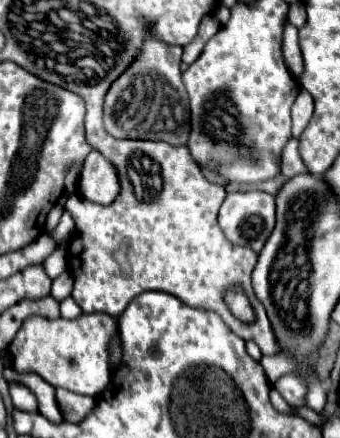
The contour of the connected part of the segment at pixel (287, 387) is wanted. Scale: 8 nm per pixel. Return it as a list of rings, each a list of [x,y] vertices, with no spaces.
[[[287,374],[281,376],[273,388],[285,398],[285,402],[289,402],[291,406],[303,406],[305,404],[305,394],[307,394],[307,386],[303,382],[303,378],[299,378],[297,374]]]

